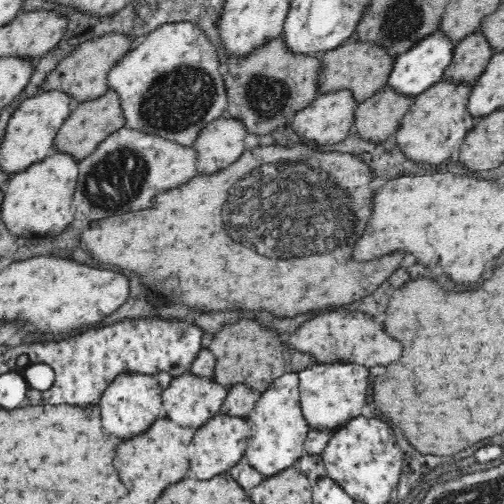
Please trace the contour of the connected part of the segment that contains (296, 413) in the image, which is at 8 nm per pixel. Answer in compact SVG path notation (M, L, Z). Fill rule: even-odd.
M284 374L278 380L273 380L272 386L260 392L260 398L246 418L251 424L246 458L250 466L266 477L283 472L290 466L294 467L294 462L306 453L305 438L311 426L304 418L298 400L298 376Z

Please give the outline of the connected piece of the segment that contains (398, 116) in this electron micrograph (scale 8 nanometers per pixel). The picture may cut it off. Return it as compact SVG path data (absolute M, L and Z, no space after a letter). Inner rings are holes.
M388 84L370 98L363 100L355 110L353 130L364 140L372 142L382 142L392 134L395 134L401 125L402 119L414 103L414 97L409 94L396 92Z

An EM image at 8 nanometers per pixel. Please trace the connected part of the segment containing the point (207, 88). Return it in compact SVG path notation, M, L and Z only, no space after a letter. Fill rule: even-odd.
M167 22L158 25L154 32L140 39L116 66L110 70L108 84L110 89L117 90L122 100L123 115L126 127L140 132L148 132L182 145L192 145L199 132L218 116L227 113L227 94L222 86L224 72L220 63L219 50L212 44L202 27L193 22Z

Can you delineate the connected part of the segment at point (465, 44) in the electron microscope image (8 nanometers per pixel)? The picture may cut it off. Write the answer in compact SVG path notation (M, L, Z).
M477 30L455 44L450 66L443 78L473 84L484 73L493 54L486 35Z

